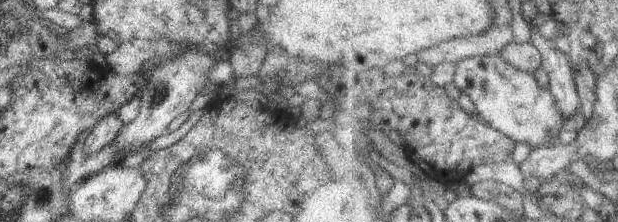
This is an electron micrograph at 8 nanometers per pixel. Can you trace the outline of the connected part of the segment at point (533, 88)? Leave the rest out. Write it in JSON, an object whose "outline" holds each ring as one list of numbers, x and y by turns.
{"outline":[[501,54,467,58,457,63,455,81,460,91,471,98,481,119,487,120,515,141,528,143,532,150,547,148,549,145,558,146,562,143,561,133,566,129,569,130,573,125,572,120,561,111,550,86,541,87,534,73,520,70]]}

